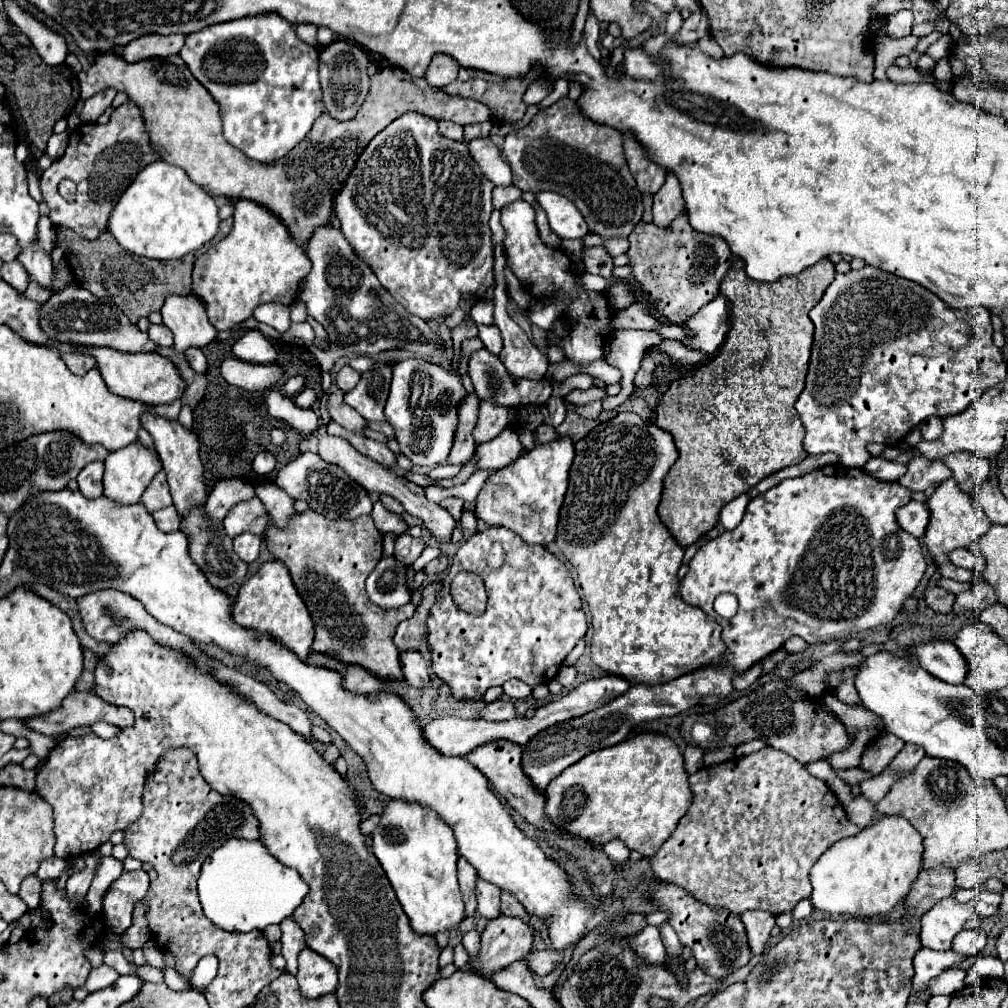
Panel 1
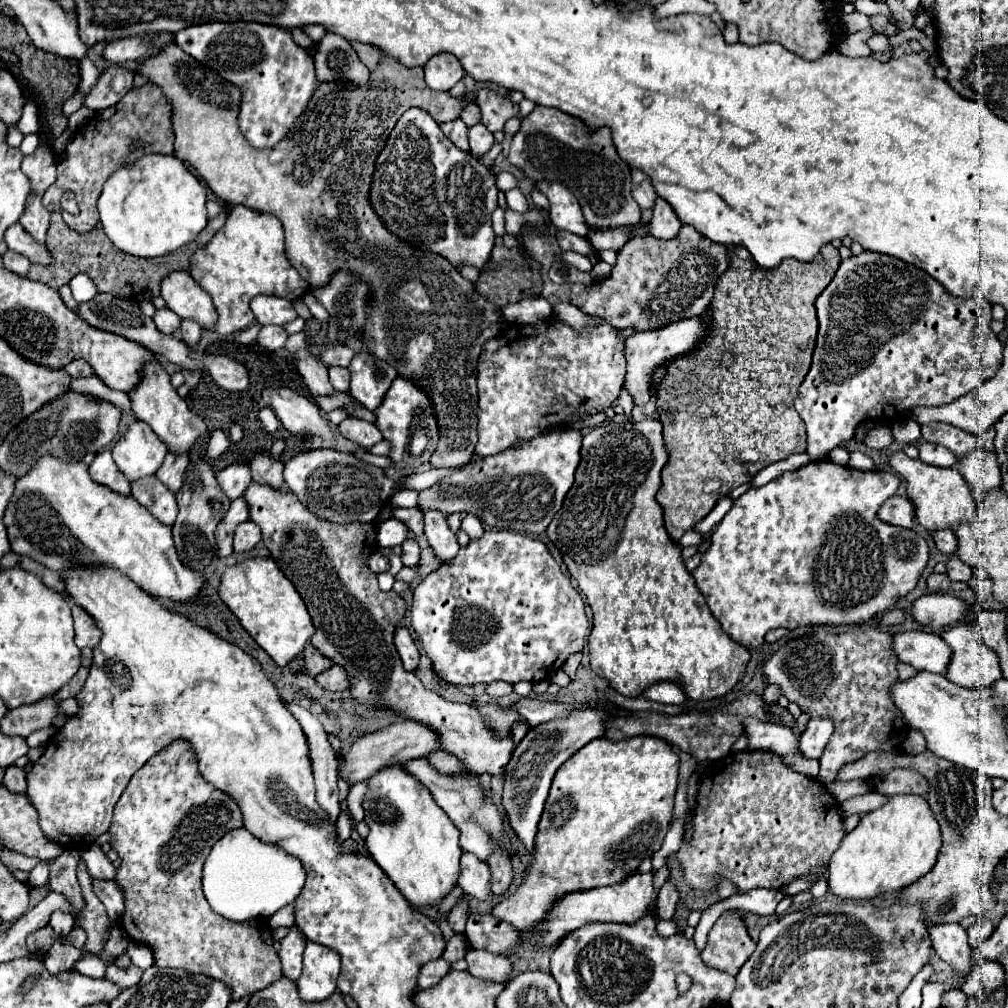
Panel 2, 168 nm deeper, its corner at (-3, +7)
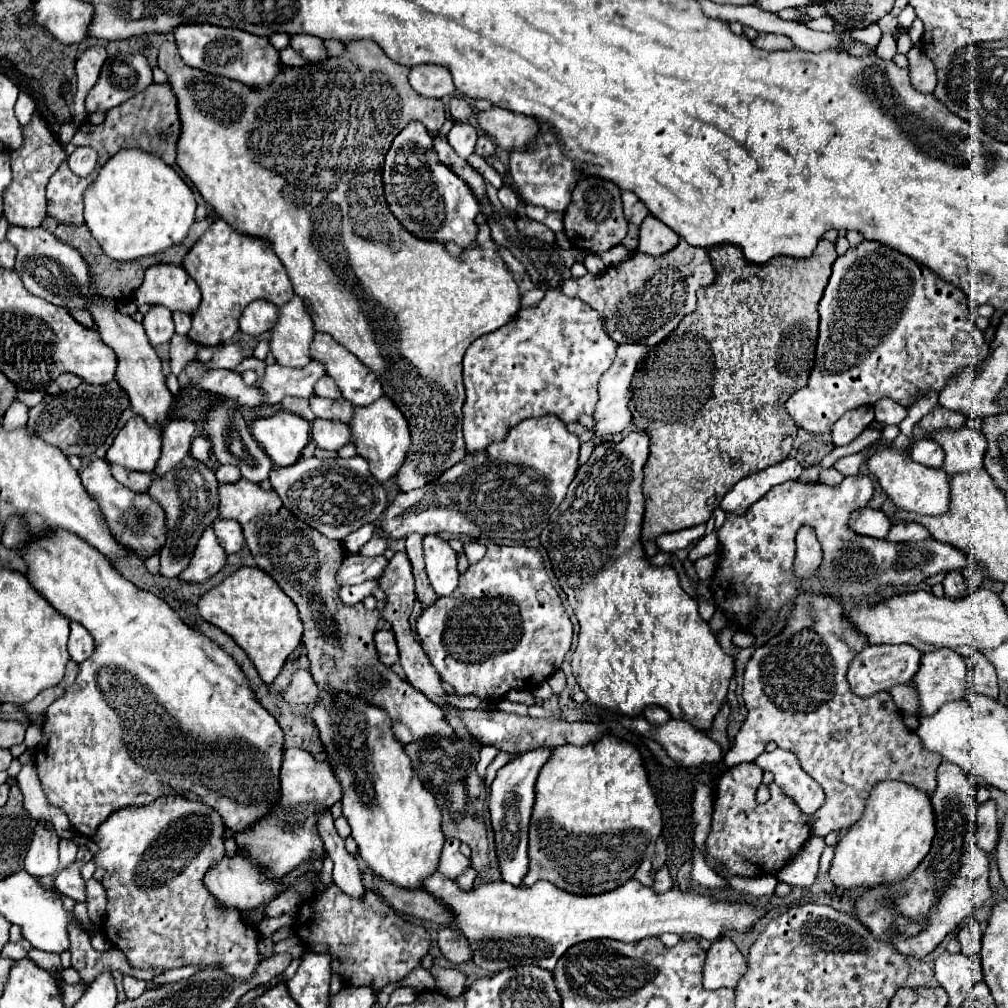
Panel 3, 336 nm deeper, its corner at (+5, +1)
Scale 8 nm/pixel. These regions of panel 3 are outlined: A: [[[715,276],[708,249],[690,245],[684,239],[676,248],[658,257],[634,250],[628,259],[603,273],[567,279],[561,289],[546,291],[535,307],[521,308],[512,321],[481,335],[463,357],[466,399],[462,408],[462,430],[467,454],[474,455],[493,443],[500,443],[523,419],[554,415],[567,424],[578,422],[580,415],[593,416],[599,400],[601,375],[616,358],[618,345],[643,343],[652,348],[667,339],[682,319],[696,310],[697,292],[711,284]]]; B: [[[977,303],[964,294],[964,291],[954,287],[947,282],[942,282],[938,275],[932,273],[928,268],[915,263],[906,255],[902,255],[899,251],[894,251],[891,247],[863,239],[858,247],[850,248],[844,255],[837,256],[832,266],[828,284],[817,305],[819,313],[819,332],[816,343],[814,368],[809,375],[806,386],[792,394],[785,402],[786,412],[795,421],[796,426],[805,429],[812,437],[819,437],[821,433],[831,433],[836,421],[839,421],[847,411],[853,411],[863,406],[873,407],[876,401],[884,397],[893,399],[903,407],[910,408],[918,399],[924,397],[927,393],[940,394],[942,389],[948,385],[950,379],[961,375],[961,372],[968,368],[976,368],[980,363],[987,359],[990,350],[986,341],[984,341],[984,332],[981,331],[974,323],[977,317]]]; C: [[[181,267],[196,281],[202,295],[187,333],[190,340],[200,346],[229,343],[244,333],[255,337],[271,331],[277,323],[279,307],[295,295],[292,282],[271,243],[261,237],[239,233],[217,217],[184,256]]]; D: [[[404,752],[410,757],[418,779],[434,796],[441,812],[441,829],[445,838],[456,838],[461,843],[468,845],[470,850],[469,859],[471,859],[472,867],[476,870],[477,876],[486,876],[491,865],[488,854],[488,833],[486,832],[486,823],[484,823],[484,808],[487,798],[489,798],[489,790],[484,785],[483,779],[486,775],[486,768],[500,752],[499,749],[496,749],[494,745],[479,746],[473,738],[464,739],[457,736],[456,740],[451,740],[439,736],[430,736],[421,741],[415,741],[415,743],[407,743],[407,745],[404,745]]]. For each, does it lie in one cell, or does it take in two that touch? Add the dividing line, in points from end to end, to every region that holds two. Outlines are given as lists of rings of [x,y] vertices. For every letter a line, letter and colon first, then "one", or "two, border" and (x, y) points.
A: two, border (560, 290), (568, 296), (580, 298), (590, 305), (604, 321), (604, 329), (619, 344)
B: one
C: two, border (278, 307), (265, 298), (256, 298), (250, 302), (241, 311), (238, 320), (240, 333)
D: two, border (481, 746), (475, 771), (482, 779)

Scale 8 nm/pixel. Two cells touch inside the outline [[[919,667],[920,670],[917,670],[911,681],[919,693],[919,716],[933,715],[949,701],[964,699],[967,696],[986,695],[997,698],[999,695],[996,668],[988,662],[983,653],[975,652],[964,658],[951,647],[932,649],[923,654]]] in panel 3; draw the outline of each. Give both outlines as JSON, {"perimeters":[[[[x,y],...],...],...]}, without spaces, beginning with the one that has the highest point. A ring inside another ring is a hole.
{"perimeters":[[[[951,647],[930,650],[924,653],[920,663],[920,670],[912,678],[911,683],[919,693],[919,716],[933,715],[942,705],[969,696],[969,667],[967,658],[957,654]]],[[[975,652],[967,657],[969,667],[969,696],[986,695],[997,698],[999,686],[996,668],[983,653]]]]}

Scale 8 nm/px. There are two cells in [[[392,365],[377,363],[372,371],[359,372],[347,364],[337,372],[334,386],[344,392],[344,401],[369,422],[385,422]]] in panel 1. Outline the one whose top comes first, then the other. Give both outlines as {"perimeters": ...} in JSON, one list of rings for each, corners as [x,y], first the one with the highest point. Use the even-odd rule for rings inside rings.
{"perimeters":[[[[377,363],[372,371],[361,373],[357,386],[344,393],[344,401],[369,422],[385,422],[385,404],[389,397],[392,365]]],[[[347,364],[337,372],[335,376],[334,386],[344,393],[349,392],[357,386],[358,381],[361,380],[361,373],[358,369],[353,368]]]]}

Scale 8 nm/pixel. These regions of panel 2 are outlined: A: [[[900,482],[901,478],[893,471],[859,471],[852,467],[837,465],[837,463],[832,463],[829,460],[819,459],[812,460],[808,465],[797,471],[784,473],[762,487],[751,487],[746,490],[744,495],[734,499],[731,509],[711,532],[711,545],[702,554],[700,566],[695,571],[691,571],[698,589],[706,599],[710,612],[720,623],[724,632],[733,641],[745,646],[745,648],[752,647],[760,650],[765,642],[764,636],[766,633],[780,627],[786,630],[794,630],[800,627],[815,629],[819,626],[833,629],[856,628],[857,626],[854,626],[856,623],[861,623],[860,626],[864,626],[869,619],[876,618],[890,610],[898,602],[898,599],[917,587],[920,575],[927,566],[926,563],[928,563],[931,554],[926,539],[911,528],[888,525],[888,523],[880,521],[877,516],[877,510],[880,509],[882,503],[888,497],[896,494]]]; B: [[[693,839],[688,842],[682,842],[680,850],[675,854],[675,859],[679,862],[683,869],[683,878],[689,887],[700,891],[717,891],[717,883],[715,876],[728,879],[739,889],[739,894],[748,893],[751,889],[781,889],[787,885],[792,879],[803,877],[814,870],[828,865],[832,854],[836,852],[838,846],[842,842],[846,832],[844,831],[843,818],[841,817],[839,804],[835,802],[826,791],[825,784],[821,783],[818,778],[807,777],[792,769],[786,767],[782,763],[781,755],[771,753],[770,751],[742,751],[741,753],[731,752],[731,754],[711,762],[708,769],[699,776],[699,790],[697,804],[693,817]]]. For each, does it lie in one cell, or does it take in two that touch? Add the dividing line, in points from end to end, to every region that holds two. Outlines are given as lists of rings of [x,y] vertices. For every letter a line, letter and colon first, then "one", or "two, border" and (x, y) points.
A: one
B: one

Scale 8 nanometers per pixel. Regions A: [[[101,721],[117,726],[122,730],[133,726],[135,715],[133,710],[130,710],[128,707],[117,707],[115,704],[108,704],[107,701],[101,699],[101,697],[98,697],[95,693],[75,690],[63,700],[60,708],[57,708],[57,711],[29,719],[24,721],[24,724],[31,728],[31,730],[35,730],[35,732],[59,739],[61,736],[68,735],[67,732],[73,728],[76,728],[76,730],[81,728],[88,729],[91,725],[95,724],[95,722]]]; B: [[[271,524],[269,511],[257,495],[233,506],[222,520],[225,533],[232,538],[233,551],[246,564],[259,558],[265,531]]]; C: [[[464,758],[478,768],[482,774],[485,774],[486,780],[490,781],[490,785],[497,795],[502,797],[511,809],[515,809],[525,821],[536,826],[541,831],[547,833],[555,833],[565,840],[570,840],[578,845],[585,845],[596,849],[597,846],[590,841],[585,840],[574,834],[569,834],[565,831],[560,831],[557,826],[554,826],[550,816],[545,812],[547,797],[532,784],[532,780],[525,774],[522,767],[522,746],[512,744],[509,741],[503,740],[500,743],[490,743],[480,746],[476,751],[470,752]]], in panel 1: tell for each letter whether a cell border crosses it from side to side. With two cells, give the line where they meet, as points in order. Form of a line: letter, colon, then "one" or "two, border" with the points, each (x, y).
A: one
B: two, border (232, 539), (242, 532), (251, 532), (263, 539)
C: one

